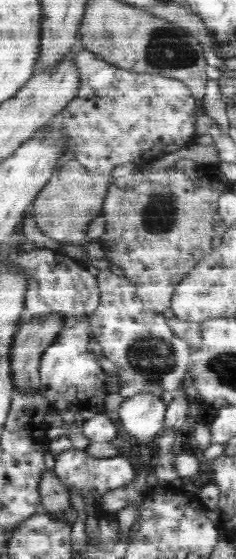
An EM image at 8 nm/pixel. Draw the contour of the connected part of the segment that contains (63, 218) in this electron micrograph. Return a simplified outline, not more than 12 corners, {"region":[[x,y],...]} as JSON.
{"region":[[77,159],[32,202],[36,226],[86,245],[113,182]]}

